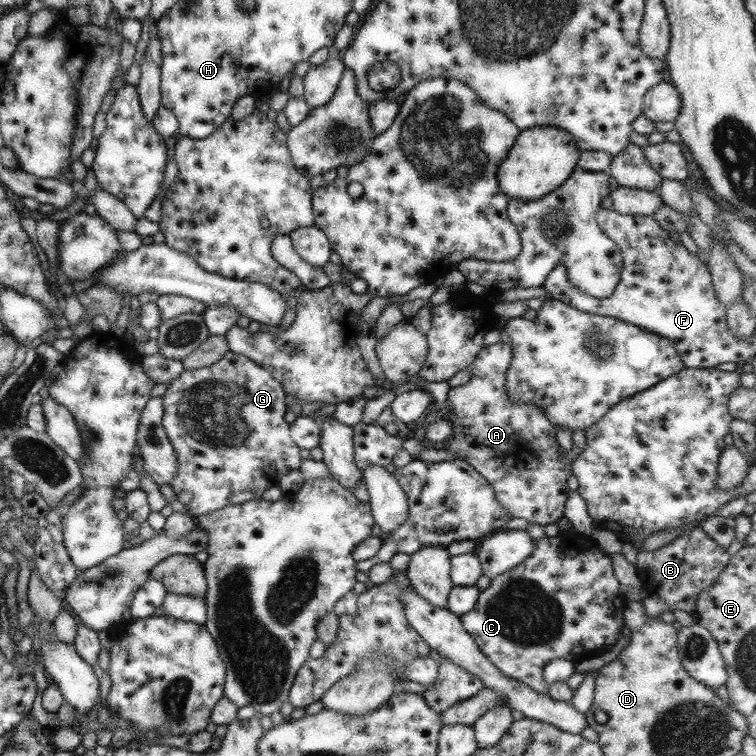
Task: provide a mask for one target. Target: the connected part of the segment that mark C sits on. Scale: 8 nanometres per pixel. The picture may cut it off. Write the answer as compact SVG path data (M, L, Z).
M571 532L535 539L535 550L531 556L491 579L489 586L478 595L475 606L458 616L461 628L497 670L539 694L546 694L547 684L542 672L547 662L569 658L569 654L607 652L624 626L623 611L629 601L612 573L611 560L598 548L588 547L586 537Z

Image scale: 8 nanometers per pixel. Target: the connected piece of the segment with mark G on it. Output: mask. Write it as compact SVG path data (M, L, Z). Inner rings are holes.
M229 350L224 352L224 355L213 364L201 368L183 370L177 378L174 378L167 385L166 391L162 394L162 425L173 450L175 450L177 463L176 475L169 486L172 487L175 493L175 499L186 508L191 518L207 515L229 505L241 504L246 500L257 500L261 498L263 491L270 486L285 487L284 475L289 470L298 470L299 463L302 461L299 455L300 448L295 446L291 440L290 425L283 420L283 415L286 412L285 399L286 394L283 392L281 385L265 368L261 368L258 364L251 362L246 356L235 354Z

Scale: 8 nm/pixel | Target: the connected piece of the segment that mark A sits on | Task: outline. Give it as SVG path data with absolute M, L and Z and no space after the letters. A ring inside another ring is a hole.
M507 343L484 345L477 353L475 360L468 366L471 373L469 380L455 388L450 388L447 392L447 402L449 402L449 412L443 415L437 409L434 418L445 420L451 426L451 435L441 444L441 449L447 452L455 452L459 460L464 460L470 464L475 472L478 472L488 485L493 489L495 500L501 508L513 518L521 518L527 524L537 524L545 527L548 524L557 522L563 517L564 502L568 493L566 480L571 476L572 455L562 455L559 445L555 440L556 428L544 415L542 408L534 404L524 402L513 402L508 397L505 379L506 370L510 365L512 350ZM487 460L504 460L504 466L483 466Z

